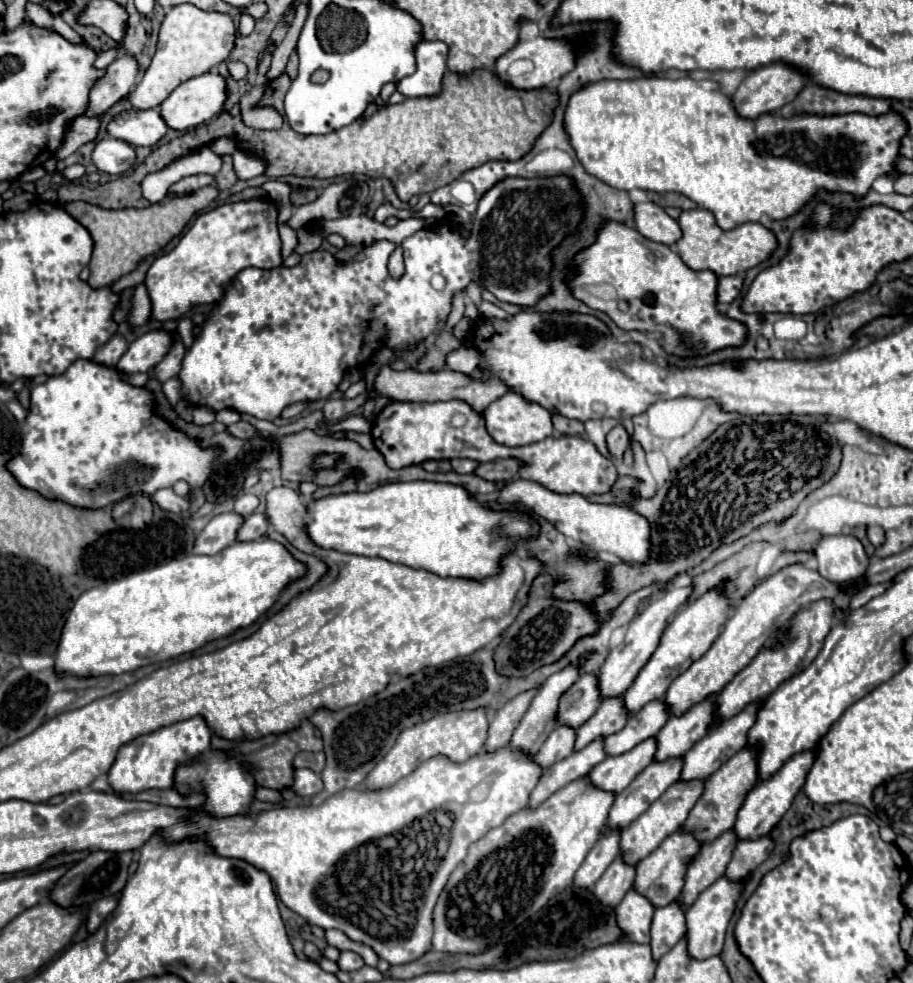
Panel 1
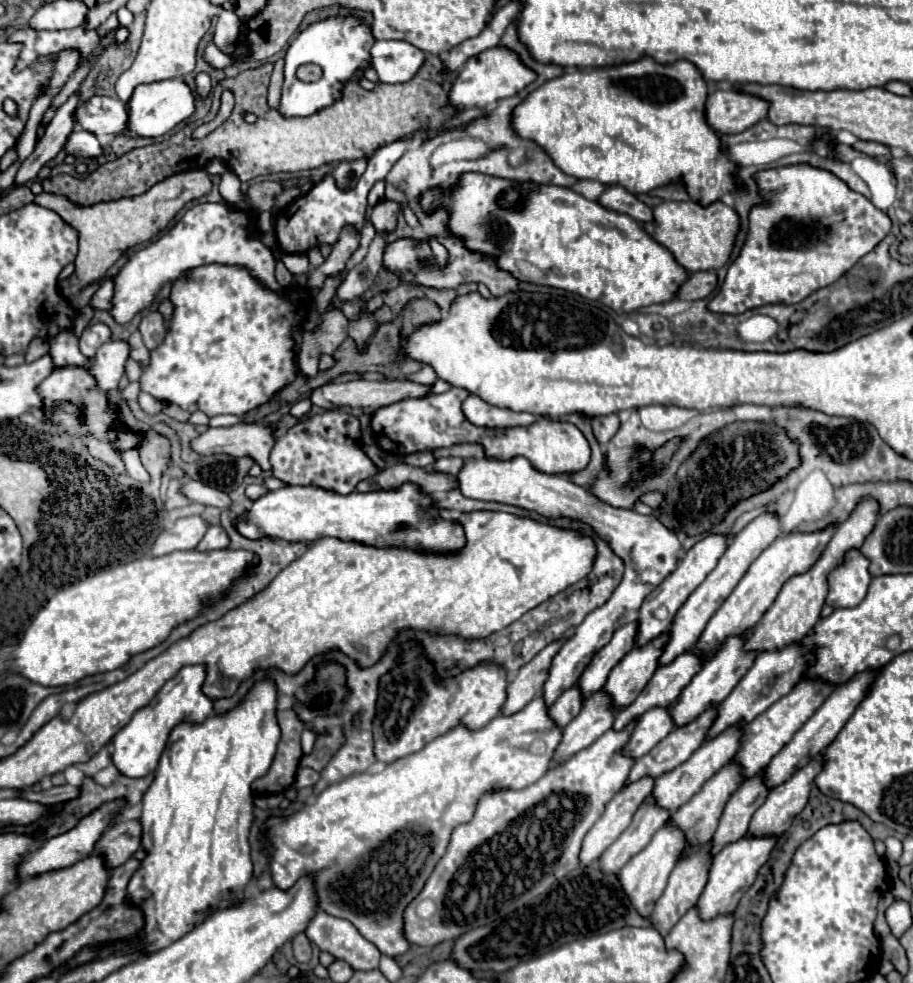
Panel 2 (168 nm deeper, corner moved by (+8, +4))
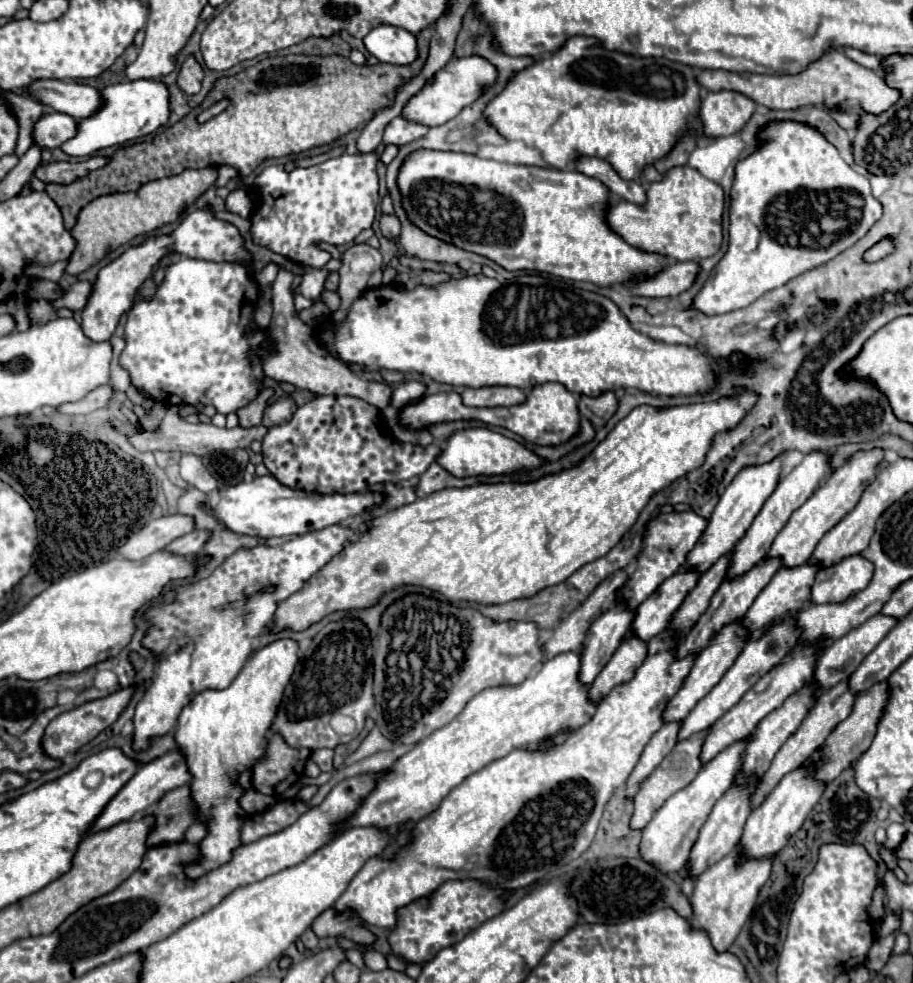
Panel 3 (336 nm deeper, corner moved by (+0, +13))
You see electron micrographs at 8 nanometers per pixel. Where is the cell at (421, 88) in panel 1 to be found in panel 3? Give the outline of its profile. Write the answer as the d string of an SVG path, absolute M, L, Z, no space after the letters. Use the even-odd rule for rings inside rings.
M380 25L364 37L364 45L374 57L390 65L410 65L418 57L416 35L402 27Z

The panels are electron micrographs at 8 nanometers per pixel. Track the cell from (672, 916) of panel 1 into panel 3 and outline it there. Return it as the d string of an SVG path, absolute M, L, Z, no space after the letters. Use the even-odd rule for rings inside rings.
M738 785L738 787L732 787L728 789L722 799L714 805L712 813L708 815L706 823L702 825L700 833L698 833L698 839L690 851L690 857L688 857L688 871L686 875L680 879L680 889L686 897L692 895L694 891L694 885L696 885L696 879L700 877L700 873L704 873L708 867L712 867L714 863L718 863L720 859L724 859L736 845L738 845L738 839L742 835L742 829L744 829L744 823L748 819L748 815L752 813L750 809L750 803L748 803L748 797L750 793L754 791L754 785Z

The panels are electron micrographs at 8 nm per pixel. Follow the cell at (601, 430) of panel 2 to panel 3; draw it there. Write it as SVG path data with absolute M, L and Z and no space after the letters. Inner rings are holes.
M602 393L600 397L580 397L578 409L584 417L588 417L596 427L604 427L606 421L618 409L618 397L614 393Z

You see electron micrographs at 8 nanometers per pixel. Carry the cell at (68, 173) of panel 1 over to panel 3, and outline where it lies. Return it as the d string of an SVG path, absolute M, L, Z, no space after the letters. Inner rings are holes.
M136 79L136 81L110 85L102 89L102 99L104 99L104 107L96 115L92 115L92 119L78 121L76 137L68 139L68 143L62 145L62 151L66 155L88 157L98 149L122 145L138 137L146 137L156 129L160 129L162 125L166 125L170 117L170 91L166 83L158 79Z

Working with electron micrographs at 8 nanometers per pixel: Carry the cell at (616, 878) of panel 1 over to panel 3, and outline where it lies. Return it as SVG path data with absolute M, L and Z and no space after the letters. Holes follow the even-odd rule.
M702 731L700 735L694 735L692 739L686 739L686 741L680 741L666 757L664 757L664 763L660 763L660 767L656 767L656 771L644 781L644 787L640 789L640 795L634 799L634 813L632 813L632 819L630 819L630 829L638 831L638 829L644 829L652 815L666 803L666 799L670 799L676 791L684 789L700 771L700 743L704 741L704 735L708 731Z

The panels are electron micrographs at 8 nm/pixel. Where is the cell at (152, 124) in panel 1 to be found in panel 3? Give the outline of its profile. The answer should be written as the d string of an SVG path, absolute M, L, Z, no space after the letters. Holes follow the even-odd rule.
M42 79L28 87L30 95L42 101L46 107L66 113L78 121L96 115L104 103L100 89L82 83Z

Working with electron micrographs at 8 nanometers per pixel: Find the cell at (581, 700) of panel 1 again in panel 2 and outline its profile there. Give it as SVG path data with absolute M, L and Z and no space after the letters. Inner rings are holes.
M628 622L614 632L612 640L600 652L596 652L596 656L592 658L592 662L578 680L584 696L604 688L610 670L636 646L636 636L638 636L638 622Z

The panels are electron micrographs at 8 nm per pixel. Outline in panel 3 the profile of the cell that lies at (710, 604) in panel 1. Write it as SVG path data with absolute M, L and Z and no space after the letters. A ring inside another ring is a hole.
M814 451L814 453L808 453L808 455L804 457L804 461L802 461L788 477L780 479L780 483L776 485L774 493L766 499L764 507L762 507L760 513L756 515L756 519L754 519L754 523L750 525L750 529L746 531L746 535L744 535L744 537L736 543L736 547L732 549L732 553L730 553L730 563L728 563L728 571L726 571L724 581L732 581L732 579L744 575L744 573L750 571L756 563L760 563L760 559L764 559L768 547L772 545L772 539L778 535L778 531L784 527L784 523L788 523L790 515L792 515L798 507L802 507L802 505L808 501L808 497L816 491L816 487L820 485L820 481L822 481L828 473L830 473L828 455Z

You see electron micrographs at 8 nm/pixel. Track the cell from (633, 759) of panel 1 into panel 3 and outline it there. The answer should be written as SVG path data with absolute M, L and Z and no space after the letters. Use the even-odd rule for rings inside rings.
M740 621L724 627L724 631L720 631L720 635L716 635L716 639L710 643L710 647L706 647L696 659L694 659L694 665L690 669L690 673L686 675L682 687L678 689L678 693L666 703L666 709L662 713L662 719L664 723L676 723L676 721L682 721L692 709L694 705L710 693L710 689L722 679L722 675L732 667L734 659L740 655L742 647L744 647L744 635L746 631L740 627Z

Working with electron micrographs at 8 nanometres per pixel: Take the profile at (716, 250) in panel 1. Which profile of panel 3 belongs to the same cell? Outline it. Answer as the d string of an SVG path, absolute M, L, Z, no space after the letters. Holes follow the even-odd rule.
M688 165L674 167L664 175L664 181L652 183L646 195L646 205L616 201L608 209L606 219L610 229L626 243L676 261L700 261L720 251L724 191L718 183Z

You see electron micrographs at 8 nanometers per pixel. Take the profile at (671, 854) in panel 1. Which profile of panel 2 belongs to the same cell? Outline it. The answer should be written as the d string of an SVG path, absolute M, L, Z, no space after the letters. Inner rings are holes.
M730 760L728 764L724 764L724 766L702 786L702 790L700 790L696 796L692 796L692 800L690 800L688 804L684 804L684 806L680 806L678 810L672 812L670 822L676 824L676 826L680 826L680 828L686 832L686 844L688 844L688 846L696 848L698 844L704 844L704 842L708 842L708 840L714 836L714 832L716 832L716 828L718 828L718 820L720 820L722 810L724 810L724 804L726 804L726 802L732 798L732 794L744 784L744 780L746 780L746 778L742 776L742 764L736 762L736 760Z

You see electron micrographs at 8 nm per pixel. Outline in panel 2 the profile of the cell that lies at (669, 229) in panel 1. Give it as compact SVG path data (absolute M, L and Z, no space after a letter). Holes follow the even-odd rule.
M608 186L598 202L610 210L616 210L616 212L622 212L622 214L628 214L630 218L634 218L636 222L650 222L652 220L652 210L640 202L634 194L626 192L622 186Z

